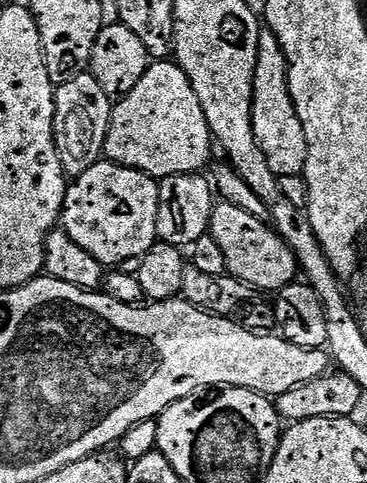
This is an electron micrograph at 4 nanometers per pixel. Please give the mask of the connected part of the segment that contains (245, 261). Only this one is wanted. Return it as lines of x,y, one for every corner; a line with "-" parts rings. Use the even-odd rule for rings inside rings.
220,202
212,209
210,234
226,254
227,275
237,276
253,290
279,294
298,276
298,261
292,247
276,233
275,227
259,221
238,206

